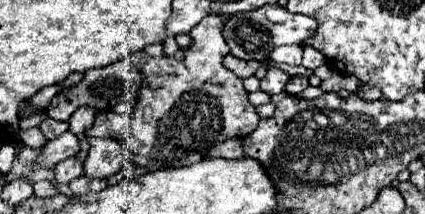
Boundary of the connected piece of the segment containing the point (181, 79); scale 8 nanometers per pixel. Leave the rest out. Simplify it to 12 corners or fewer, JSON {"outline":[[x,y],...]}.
{"outline":[[224,16],[184,50],[130,56],[144,74],[130,114],[100,112],[90,136],[132,162],[196,164],[260,116],[222,66]]}

